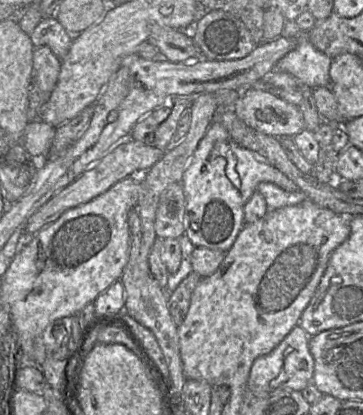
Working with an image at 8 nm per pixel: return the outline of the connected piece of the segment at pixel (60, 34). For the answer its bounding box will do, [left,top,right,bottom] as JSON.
[29,17,73,60]

